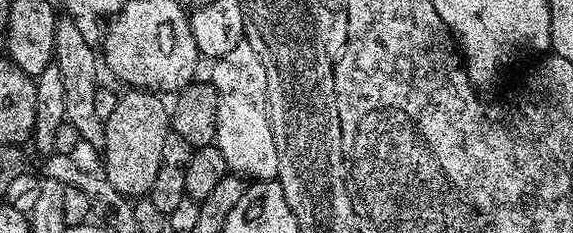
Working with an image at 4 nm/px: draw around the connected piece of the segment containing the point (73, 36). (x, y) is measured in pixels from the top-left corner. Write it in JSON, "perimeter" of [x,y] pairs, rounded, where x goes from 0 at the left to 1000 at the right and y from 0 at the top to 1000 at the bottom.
{"perimeter":[[[103,73],[94,185],[94,270],[105,300],[112,361],[115,519],[131,549],[138,597],[173,635],[182,609],[183,519],[168,494],[164,412],[171,373],[171,232],[166,202],[150,180],[138,116],[122,73]]]}

